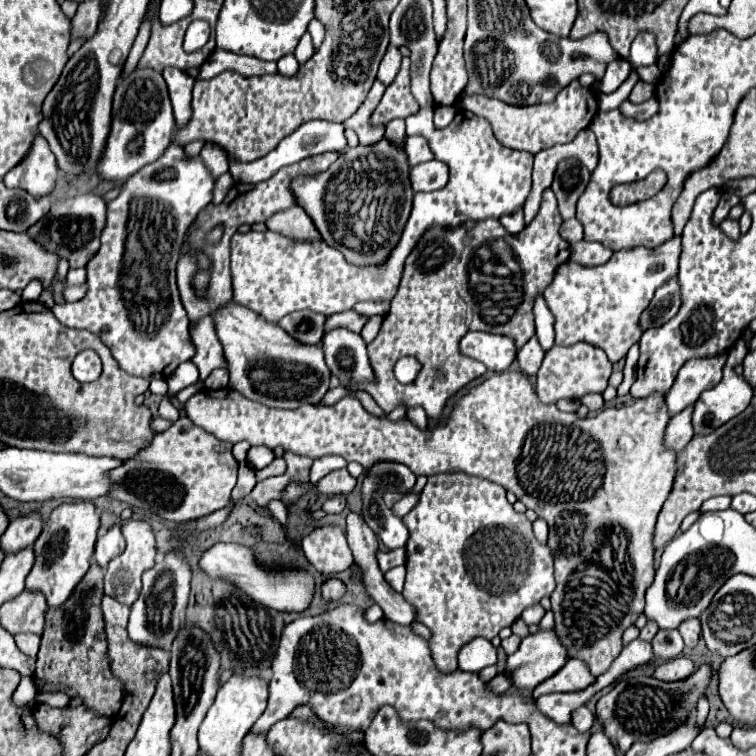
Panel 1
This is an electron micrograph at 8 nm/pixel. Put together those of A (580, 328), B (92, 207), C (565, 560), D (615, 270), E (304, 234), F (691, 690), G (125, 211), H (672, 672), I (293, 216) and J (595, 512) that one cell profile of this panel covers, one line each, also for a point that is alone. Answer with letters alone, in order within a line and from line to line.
A D
B
C J
E I
F
G
H

